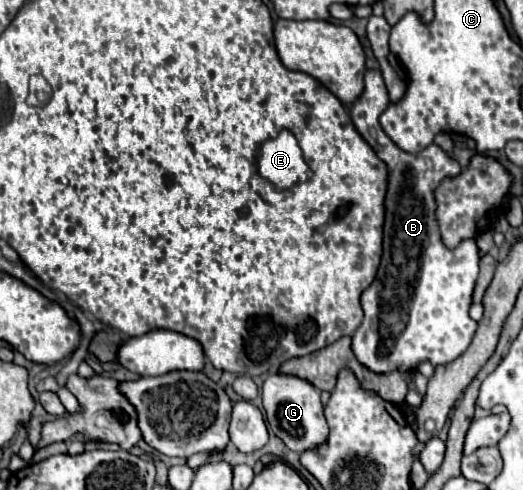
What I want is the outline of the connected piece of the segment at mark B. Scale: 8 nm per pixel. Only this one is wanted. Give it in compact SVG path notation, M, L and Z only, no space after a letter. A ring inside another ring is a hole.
M368 70L364 74L364 92L362 96L350 104L350 118L360 132L360 136L374 148L378 158L388 166L388 190L386 190L386 222L384 222L384 254L374 282L362 292L362 308L364 320L352 336L352 350L356 358L376 374L388 374L392 370L410 372L420 362L428 360L432 366L448 364L456 360L470 346L478 322L474 322L468 314L472 306L472 292L478 278L478 262L480 252L476 240L462 240L456 248L448 248L442 242L438 220L436 220L436 198L434 190L444 178L454 178L462 172L460 164L450 158L438 144L430 144L418 154L408 154L394 146L392 138L382 130L378 118L390 104L388 90L382 80L380 70Z

